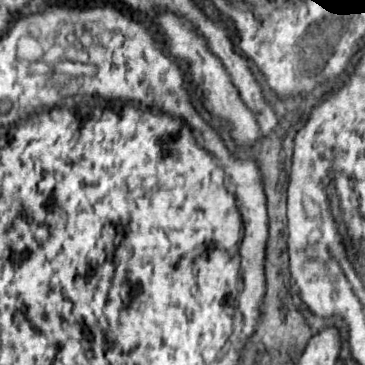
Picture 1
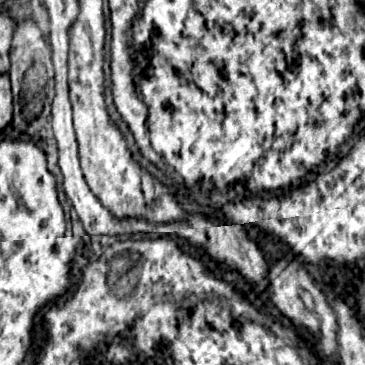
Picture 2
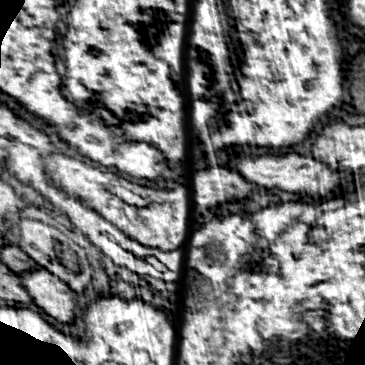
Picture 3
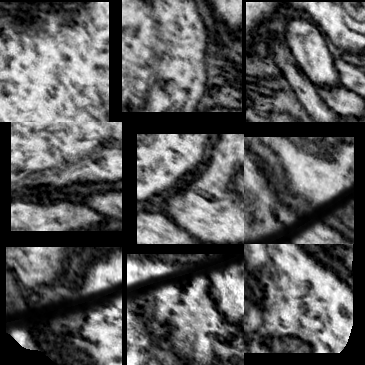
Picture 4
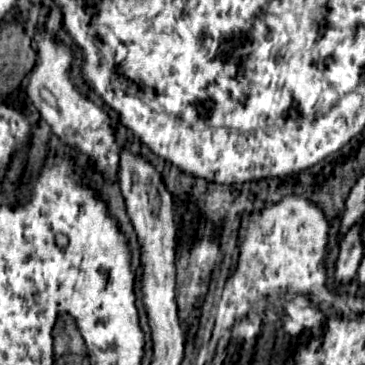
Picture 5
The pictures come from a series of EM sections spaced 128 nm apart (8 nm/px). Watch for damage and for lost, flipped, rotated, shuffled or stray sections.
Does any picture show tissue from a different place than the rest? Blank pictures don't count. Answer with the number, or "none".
none

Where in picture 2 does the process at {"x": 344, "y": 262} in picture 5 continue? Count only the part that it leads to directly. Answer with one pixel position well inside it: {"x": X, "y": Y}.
{"x": 1, "y": 28}

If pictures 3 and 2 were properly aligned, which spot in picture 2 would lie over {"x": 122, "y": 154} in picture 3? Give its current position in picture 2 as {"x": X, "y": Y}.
{"x": 145, "y": 89}

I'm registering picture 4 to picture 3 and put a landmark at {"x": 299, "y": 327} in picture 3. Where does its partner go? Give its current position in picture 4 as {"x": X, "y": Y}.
{"x": 47, "y": 43}

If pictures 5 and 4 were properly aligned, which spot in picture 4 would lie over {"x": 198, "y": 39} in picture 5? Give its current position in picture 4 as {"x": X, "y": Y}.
{"x": 39, "y": 111}

